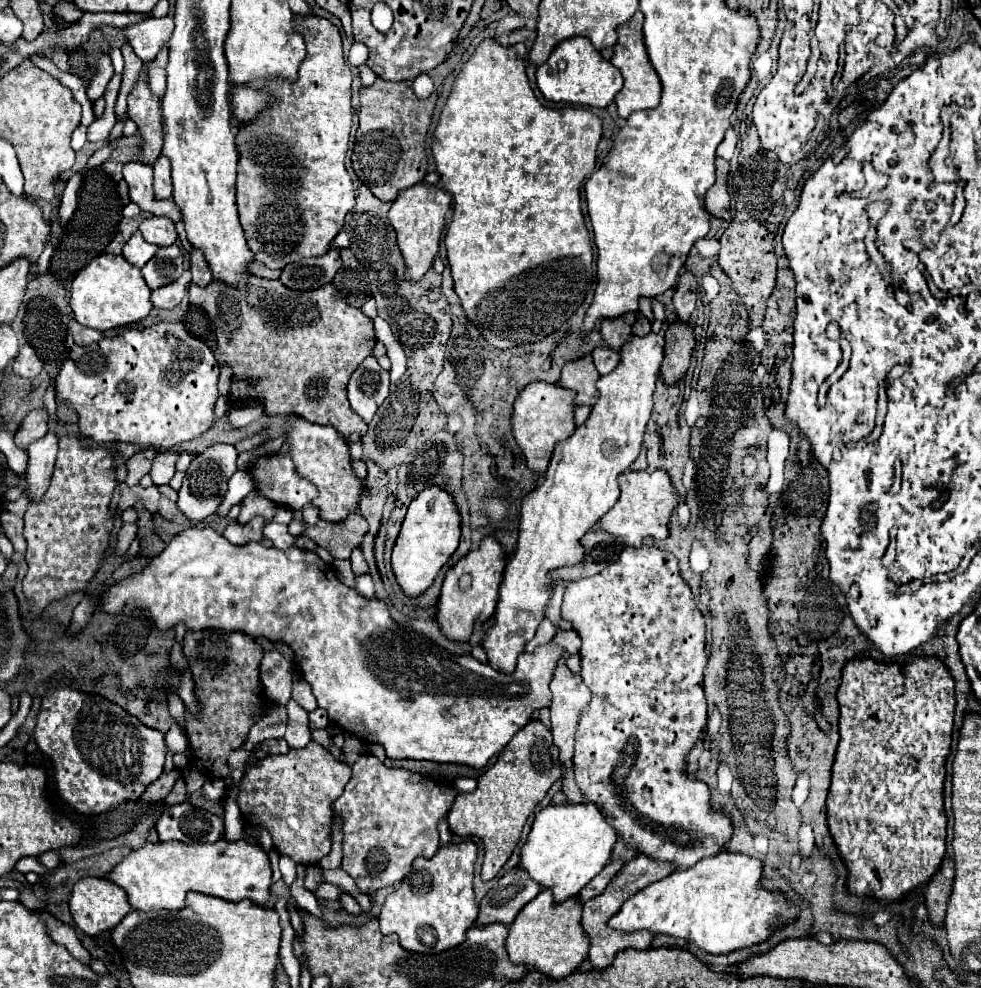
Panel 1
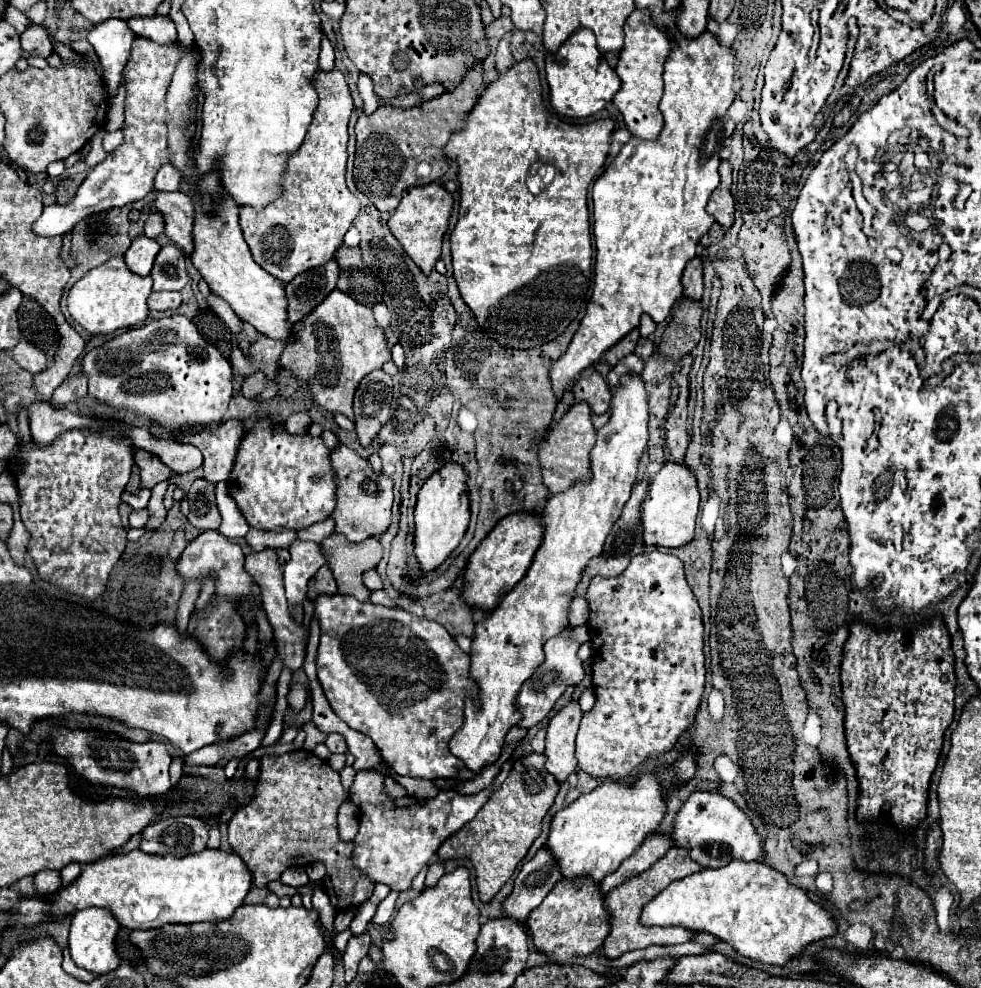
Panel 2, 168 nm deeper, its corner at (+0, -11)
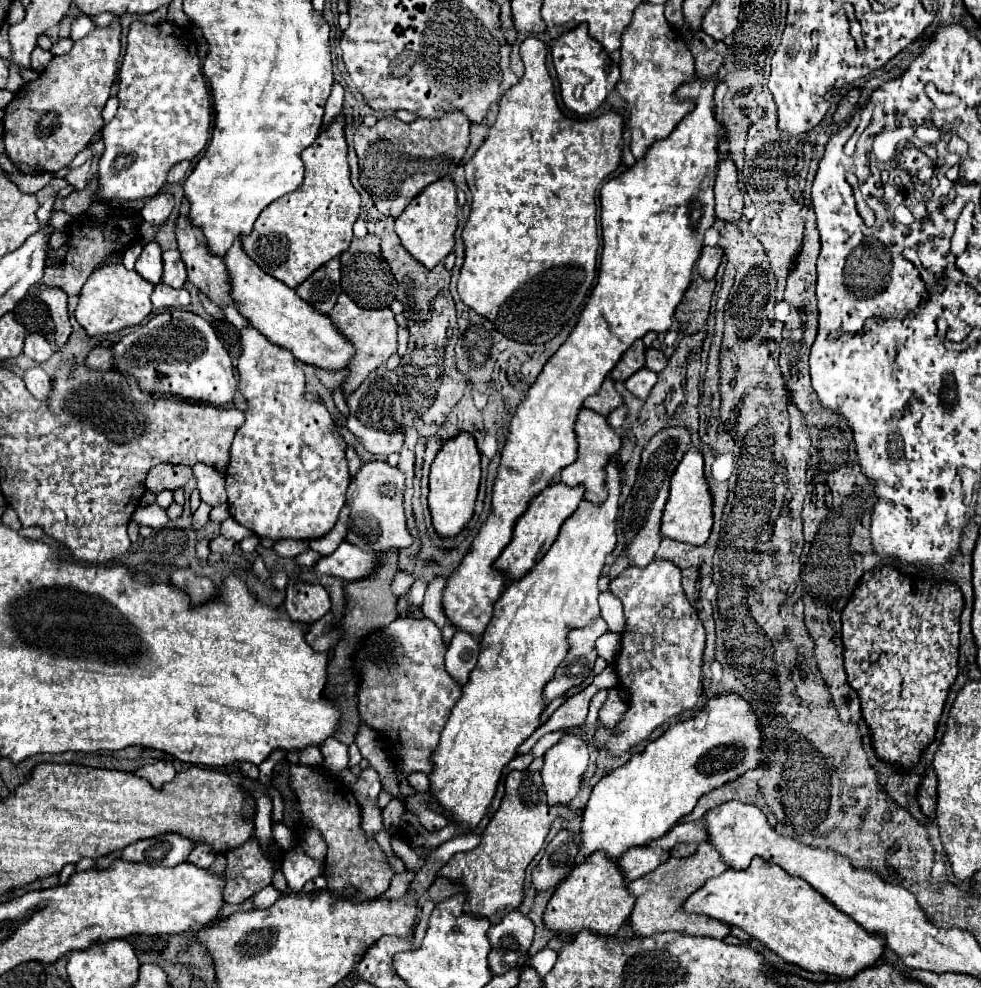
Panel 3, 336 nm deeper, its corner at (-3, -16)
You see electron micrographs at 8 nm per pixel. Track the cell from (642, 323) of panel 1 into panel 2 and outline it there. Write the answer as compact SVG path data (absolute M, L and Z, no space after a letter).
M639 339L639 343L637 343L637 347L635 347L635 355L639 357L639 359L643 359L643 361L647 361L651 355L653 355L653 343L649 341L649 339Z

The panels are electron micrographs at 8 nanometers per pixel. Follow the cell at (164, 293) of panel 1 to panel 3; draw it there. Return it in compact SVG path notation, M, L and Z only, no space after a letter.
M156 284L154 292L152 292L152 306L156 310L164 310L164 308L182 308L190 304L190 294L184 288L170 288L168 284Z

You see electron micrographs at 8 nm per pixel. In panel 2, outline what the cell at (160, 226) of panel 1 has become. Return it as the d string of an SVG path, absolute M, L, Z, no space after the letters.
M151 213L149 219L147 219L147 223L145 223L145 235L147 235L149 239L157 239L161 233L165 233L163 219L161 219L161 215Z

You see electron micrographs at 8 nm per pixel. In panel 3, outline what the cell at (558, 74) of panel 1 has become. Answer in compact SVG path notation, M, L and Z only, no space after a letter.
M578 24L576 28L560 34L558 38L550 40L554 68L560 82L560 94L564 104L574 110L576 114L590 114L594 112L604 98L616 88L616 82L620 78L620 68L614 64L608 56L608 52L588 36L586 24Z

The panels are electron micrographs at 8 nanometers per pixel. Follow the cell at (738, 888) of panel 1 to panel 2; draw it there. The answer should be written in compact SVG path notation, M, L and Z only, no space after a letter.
M731 861L719 869L701 869L699 873L667 885L655 899L643 905L641 923L645 927L685 927L693 933L709 933L731 945L741 957L771 965L785 965L793 955L801 953L805 945L835 935L833 917L825 909L813 903L803 889L791 885L779 871L755 861Z

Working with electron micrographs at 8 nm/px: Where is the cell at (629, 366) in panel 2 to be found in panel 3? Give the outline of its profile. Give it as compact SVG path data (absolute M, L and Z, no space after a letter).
M642 368L642 370L638 370L636 374L632 374L624 384L626 384L626 388L628 388L634 396L638 396L640 400L646 400L648 394L650 394L650 390L652 390L654 384L656 384L656 378L658 378L656 372L650 372L648 368Z

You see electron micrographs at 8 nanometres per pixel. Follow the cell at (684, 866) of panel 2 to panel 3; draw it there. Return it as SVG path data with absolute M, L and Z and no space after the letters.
M702 842L698 852L688 858L670 858L660 864L654 872L640 876L638 880L628 884L630 894L636 896L636 906L630 916L632 928L636 936L652 936L658 932L686 932L690 936L706 936L706 938L726 938L730 934L730 926L718 920L710 920L710 916L690 916L682 912L682 904L692 896L708 878L714 878L726 872L730 866L718 856L718 850L710 848L708 842Z

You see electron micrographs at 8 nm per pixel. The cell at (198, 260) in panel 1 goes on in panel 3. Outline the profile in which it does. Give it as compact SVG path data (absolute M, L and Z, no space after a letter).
M244 328L240 332L240 342L242 342L242 354L238 358L238 390L242 392L242 396L246 398L246 422L242 424L242 428L238 428L234 442L232 442L232 450L230 450L230 462L224 470L226 476L226 492L228 492L228 506L230 506L230 514L236 522L240 522L242 526L250 528L258 538L272 538L272 540L282 540L282 538L294 538L294 540L314 540L320 538L324 534L328 534L332 530L332 526L338 520L338 514L342 510L342 506L346 504L346 490L350 484L350 476L348 476L348 464L346 464L346 442L340 436L330 412L326 406L318 406L312 404L304 398L306 394L306 386L304 386L304 372L302 368L298 368L296 358L292 352L288 352L286 348L280 348L276 344L272 344L264 334L260 334L256 328Z

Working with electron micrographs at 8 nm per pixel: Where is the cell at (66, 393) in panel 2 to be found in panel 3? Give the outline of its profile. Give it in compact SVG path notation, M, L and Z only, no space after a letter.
M96 346L90 354L88 354L88 358L86 358L86 364L88 364L88 368L92 368L92 370L108 370L108 368L112 368L112 358L114 354L112 354L112 348L102 348L102 346Z

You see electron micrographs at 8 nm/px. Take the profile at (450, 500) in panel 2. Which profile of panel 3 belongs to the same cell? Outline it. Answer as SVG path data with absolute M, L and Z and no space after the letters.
M460 432L442 444L430 468L428 504L438 534L456 536L470 522L474 514L478 484L480 484L480 452L476 448L476 440L468 432Z

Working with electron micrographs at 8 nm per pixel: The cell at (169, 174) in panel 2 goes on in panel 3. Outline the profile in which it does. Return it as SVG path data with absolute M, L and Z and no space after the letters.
M186 160L186 162L178 162L178 164L176 164L174 168L170 168L170 172L168 172L168 184L174 186L174 184L182 182L184 176L188 174L188 170L190 170L190 162L188 162L188 160Z

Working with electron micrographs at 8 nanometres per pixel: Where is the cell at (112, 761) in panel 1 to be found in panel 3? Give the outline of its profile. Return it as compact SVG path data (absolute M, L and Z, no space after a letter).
M154 762L150 766L142 766L136 776L140 778L146 778L154 788L162 788L164 784L172 782L177 771L174 770L174 766L170 762Z

